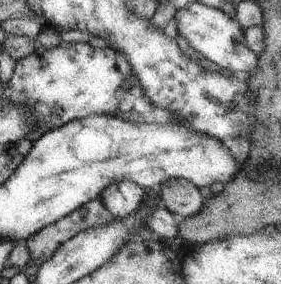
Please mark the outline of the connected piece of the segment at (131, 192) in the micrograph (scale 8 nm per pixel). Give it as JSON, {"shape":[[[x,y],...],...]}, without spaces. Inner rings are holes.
{"shape":[[[132,181],[110,183],[99,195],[103,205],[116,218],[133,215],[143,204],[145,189]]]}

